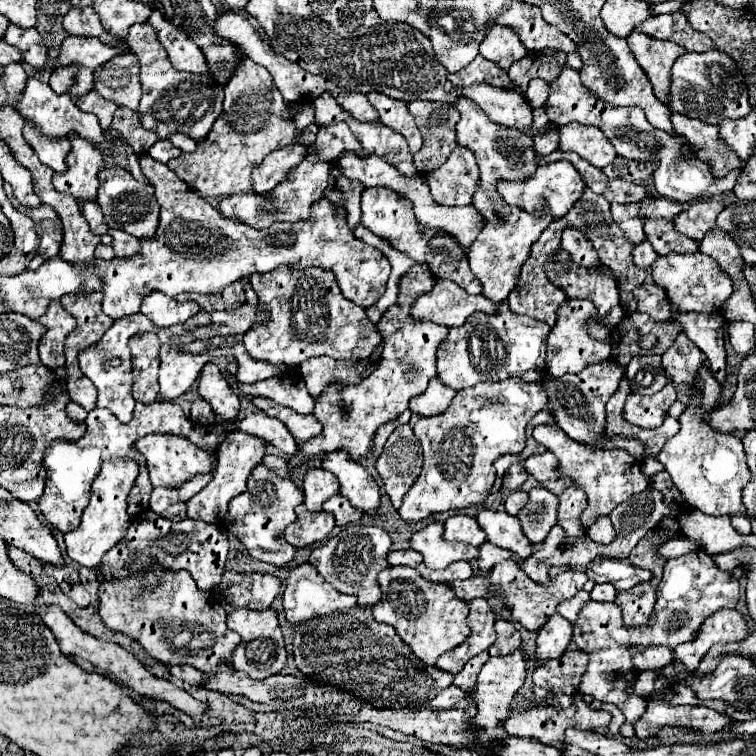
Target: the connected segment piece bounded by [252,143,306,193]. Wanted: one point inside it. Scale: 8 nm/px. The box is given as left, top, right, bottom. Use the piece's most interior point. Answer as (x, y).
(274, 168)

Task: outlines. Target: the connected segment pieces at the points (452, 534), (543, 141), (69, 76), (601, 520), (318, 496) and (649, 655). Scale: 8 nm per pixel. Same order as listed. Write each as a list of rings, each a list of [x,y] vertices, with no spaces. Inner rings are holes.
[[[452,515],[444,523],[444,539],[446,541],[462,541],[462,543],[480,547],[486,541],[486,533],[478,525],[476,517]]]
[[[546,125],[546,137],[534,137],[534,151],[536,153],[550,153],[558,149],[558,127]]]
[[[56,69],[50,77],[50,87],[56,93],[66,93],[66,89],[74,83],[74,69]]]
[[[598,517],[590,527],[588,527],[588,537],[600,545],[606,545],[606,517]]]
[[[318,467],[318,469],[308,469],[306,471],[302,489],[304,489],[304,505],[306,505],[306,509],[308,511],[320,511],[322,503],[326,499],[340,493],[340,483],[330,471]]]
[[[650,645],[646,649],[630,647],[628,651],[632,655],[634,673],[642,673],[642,671],[662,671],[674,659],[672,651],[668,647],[662,647],[662,645]]]

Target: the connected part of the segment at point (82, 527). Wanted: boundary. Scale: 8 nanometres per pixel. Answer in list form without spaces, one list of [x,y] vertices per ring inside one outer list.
[[[132,459],[122,461],[106,461],[100,475],[96,477],[90,493],[90,503],[86,505],[82,513],[82,523],[64,535],[66,541],[66,553],[72,561],[76,561],[82,567],[98,567],[102,557],[120,543],[120,539],[126,535],[128,527],[132,525],[132,517],[128,515],[126,497],[130,493],[130,487],[138,475],[138,463]]]

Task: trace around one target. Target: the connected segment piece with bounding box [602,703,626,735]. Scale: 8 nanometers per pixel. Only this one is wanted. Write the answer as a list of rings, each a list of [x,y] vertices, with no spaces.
[[[602,703],[602,709],[608,711],[612,715],[612,720],[608,726],[611,735],[616,735],[619,733],[621,725],[625,722],[625,716],[622,715],[620,709],[616,709],[616,705],[612,703]]]

